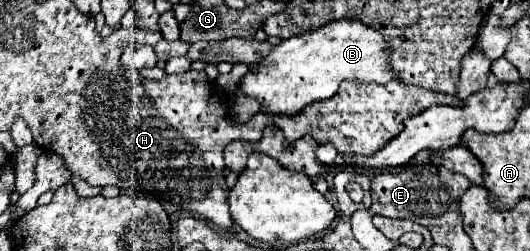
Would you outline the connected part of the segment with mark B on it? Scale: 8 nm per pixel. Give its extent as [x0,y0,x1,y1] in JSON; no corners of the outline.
[238,21,396,117]

